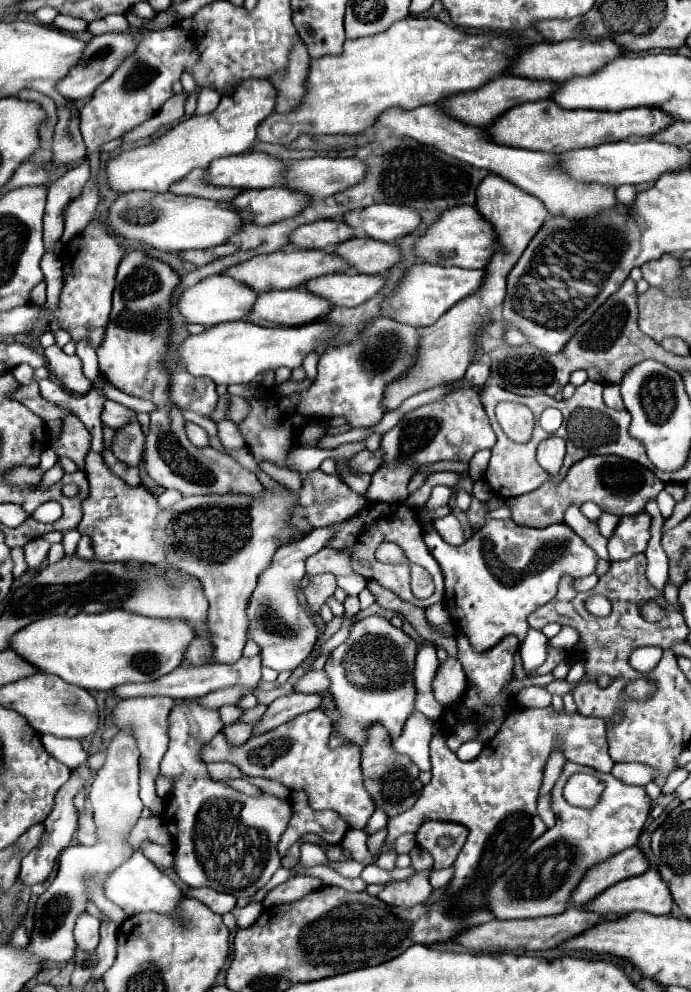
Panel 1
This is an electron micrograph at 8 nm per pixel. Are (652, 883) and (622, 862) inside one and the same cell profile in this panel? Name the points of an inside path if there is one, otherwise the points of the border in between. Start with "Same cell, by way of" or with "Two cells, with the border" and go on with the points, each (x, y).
Two cells, with the border (580, 906), (591, 902), (596, 896), (599, 896), (599, 893), (611, 888), (615, 883), (623, 879), (629, 879), (629, 877), (642, 875), (650, 868)

